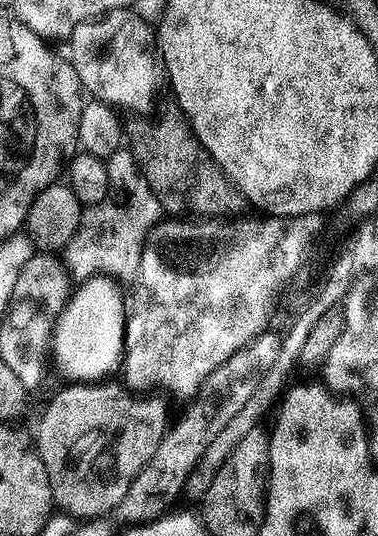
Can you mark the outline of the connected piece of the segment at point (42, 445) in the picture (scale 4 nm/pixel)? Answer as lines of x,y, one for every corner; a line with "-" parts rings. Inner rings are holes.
74,382
66,386
70,388
60,389
47,402
38,420
38,429
32,432
32,440
40,462
44,464
54,503
70,518
96,518
106,513
104,511
110,506
117,507
124,494
128,494
128,486
136,474
140,474
148,458
156,454
156,446
160,446
168,431
166,416
156,401
133,404
130,401
131,393
121,383
106,383
110,382

